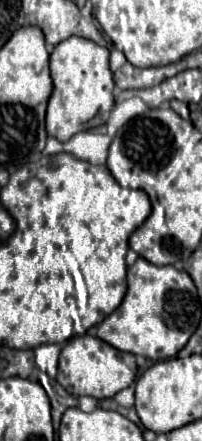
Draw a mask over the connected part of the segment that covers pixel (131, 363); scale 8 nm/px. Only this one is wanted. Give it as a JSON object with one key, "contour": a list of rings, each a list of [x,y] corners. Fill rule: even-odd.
{"contour":[[[88,334],[72,336],[62,348],[56,380],[74,396],[92,396],[96,400],[112,398],[136,380],[136,358],[130,352],[116,350],[100,338]]]}

